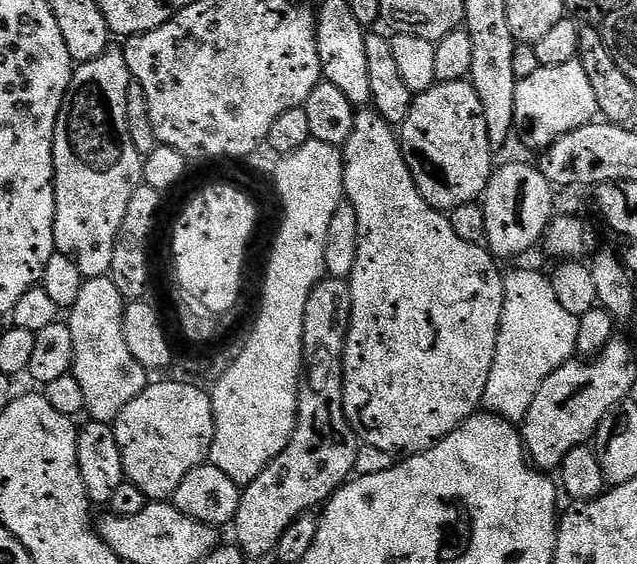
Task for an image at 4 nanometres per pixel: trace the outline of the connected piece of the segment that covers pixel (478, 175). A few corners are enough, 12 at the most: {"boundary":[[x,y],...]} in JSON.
{"boundary":[[469,81],[415,95],[400,126],[417,190],[446,214],[494,171]]}

